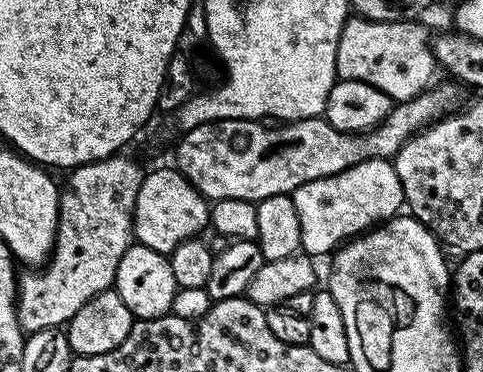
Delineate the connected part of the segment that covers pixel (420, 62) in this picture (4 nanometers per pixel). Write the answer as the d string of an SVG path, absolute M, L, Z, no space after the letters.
M349 16L342 27L342 35L338 39L338 59L336 75L342 81L361 81L370 83L370 87L378 87L378 91L386 91L394 103L414 99L419 93L433 84L432 76L438 73L436 57L432 54L432 41L428 29L419 25L419 20L411 21L368 21L365 17Z

